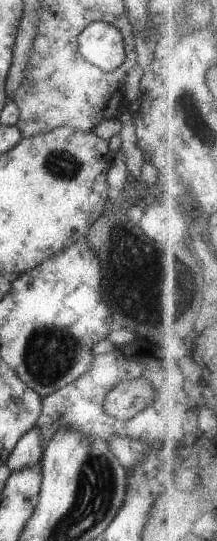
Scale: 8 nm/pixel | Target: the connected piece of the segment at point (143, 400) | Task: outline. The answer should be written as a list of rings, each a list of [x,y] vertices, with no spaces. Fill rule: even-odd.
[[[145,378],[120,381],[107,395],[106,412],[120,420],[128,420],[143,411],[156,396],[153,384]]]

